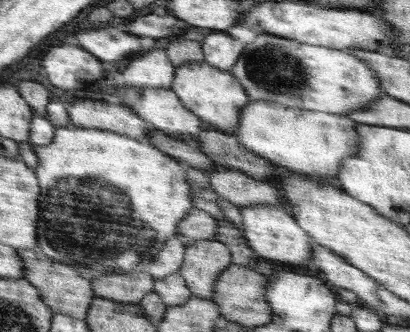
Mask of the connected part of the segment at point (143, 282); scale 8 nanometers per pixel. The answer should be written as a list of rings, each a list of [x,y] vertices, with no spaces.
[[[147,272],[103,275],[93,280],[93,292],[119,303],[138,303],[145,294],[154,292],[155,281]]]

